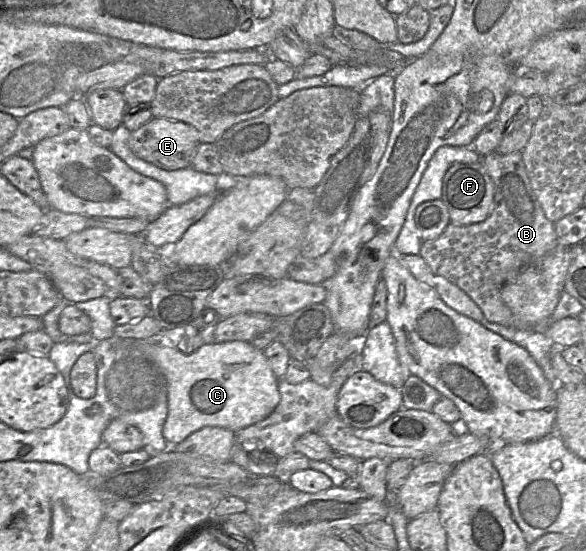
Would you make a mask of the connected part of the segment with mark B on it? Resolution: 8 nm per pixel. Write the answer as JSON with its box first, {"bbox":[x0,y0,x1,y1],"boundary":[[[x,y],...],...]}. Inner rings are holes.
{"bbox":[419,151,560,330],"boundary":[[[495,151],[482,157],[482,162],[494,184],[494,198],[489,216],[483,222],[471,225],[455,225],[450,222],[439,238],[434,241],[422,241],[419,255],[434,273],[445,277],[470,296],[489,322],[523,330],[533,329],[535,327],[514,316],[503,302],[501,290],[524,267],[542,258],[557,246],[560,241],[555,232],[555,224],[545,216],[533,192],[523,164],[522,151],[505,155]]]}

